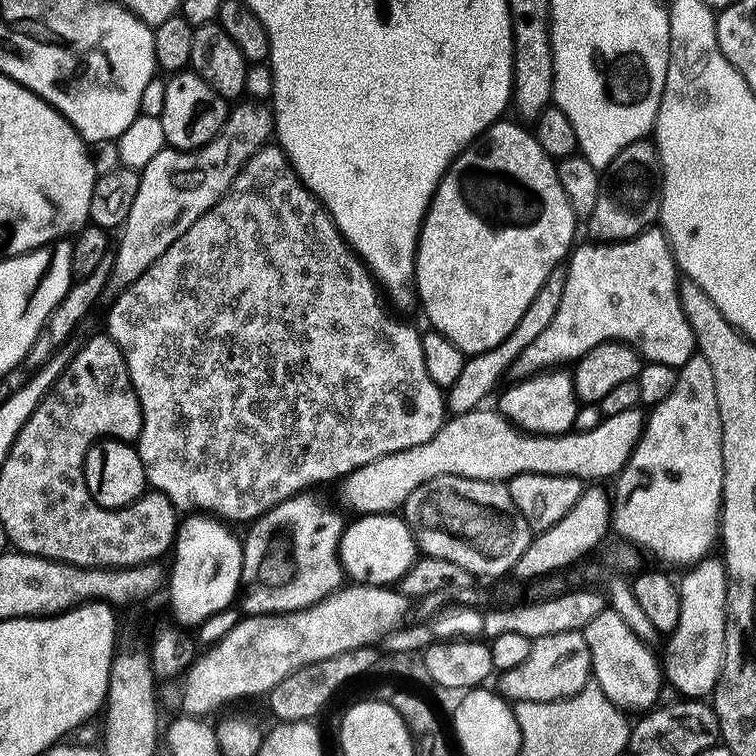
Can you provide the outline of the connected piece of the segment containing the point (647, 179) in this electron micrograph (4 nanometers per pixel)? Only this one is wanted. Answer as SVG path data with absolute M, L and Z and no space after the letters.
M652 142L631 144L626 146L626 150L622 150L622 154L618 154L616 160L611 161L609 168L612 169L606 172L606 176L612 181L603 185L598 207L586 222L586 228L592 235L589 237L600 244L625 244L651 229L660 219L660 152Z

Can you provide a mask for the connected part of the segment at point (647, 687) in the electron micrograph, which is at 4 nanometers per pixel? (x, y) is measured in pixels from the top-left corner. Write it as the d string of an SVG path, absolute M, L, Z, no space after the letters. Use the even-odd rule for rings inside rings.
M606 610L590 622L583 633L592 651L592 675L595 683L625 714L647 714L661 703L660 691L666 688L666 677L661 661L656 661L653 649L640 641L638 634L626 626L619 611ZM660 700L660 701L659 701Z

